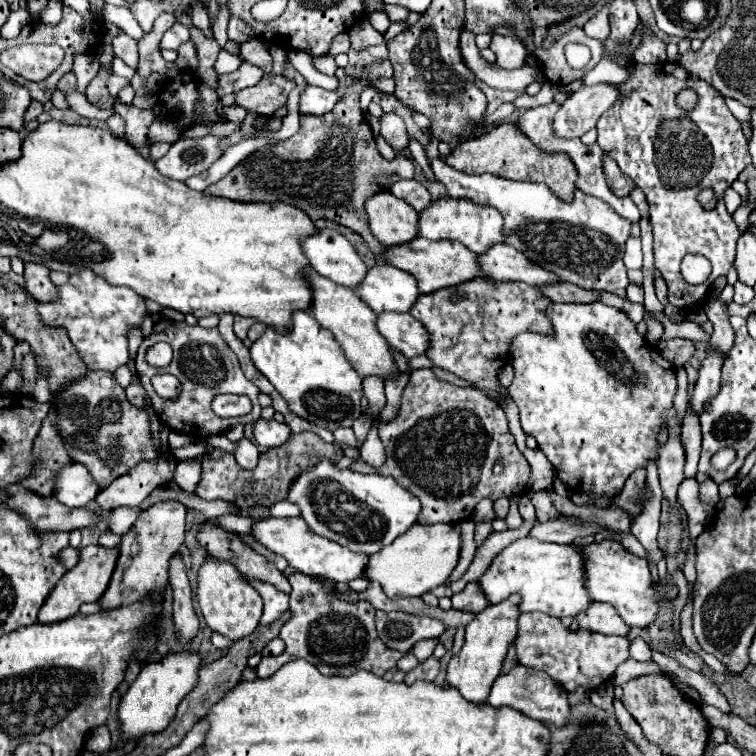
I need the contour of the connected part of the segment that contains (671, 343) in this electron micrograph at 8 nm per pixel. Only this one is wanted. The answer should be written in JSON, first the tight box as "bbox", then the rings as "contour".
{"bbox":[658,337,696,367],"contour":[[[676,337],[676,339],[668,339],[668,341],[660,341],[658,343],[658,351],[674,367],[682,367],[682,365],[686,365],[690,361],[690,357],[694,355],[696,347],[694,347],[694,343],[690,339]]]}

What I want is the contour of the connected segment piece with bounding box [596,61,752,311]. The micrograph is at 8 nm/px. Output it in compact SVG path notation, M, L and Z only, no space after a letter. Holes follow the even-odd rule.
M628 63L632 77L630 81L620 85L620 99L612 109L608 109L600 119L598 119L598 145L602 151L612 157L620 171L634 179L636 187L640 187L648 199L650 205L650 223L654 229L654 267L662 273L666 285L668 285L668 301L684 311L694 311L698 303L708 295L710 285L716 277L728 275L734 255L736 255L736 241L740 239L742 231L734 223L732 215L724 207L724 191L736 181L740 171L750 165L750 155L748 155L748 145L746 137L740 129L740 123L736 117L728 111L724 105L724 97L710 87L702 79L692 79L678 63L654 63L654 65L640 65L640 63ZM682 89L692 89L698 93L698 103L692 111L684 111L676 103L676 95ZM704 189L712 189L718 203L714 209L704 209L698 203L698 193ZM694 253L694 255L704 255L712 263L712 273L708 281L702 285L690 285L684 281L680 273L680 261L684 255Z

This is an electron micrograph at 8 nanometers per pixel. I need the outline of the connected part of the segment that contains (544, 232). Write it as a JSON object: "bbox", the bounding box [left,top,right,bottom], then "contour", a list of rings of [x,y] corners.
{"bbox":[432,159,632,297],"contour":[[[432,159],[432,171],[436,179],[444,183],[448,197],[470,199],[476,205],[498,209],[504,217],[504,243],[528,255],[528,259],[532,259],[532,263],[538,267],[554,271],[554,275],[560,275],[562,281],[574,283],[582,289],[610,291],[624,297],[628,277],[622,255],[632,223],[622,219],[602,199],[584,195],[580,189],[576,189],[574,201],[566,203],[556,199],[556,195],[552,195],[544,183],[508,181],[492,173],[466,175],[442,159]]]}

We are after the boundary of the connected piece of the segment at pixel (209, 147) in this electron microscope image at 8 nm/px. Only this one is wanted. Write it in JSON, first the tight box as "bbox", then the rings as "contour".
{"bbox":[154,137,224,181],"contour":[[[216,137],[186,139],[186,141],[176,141],[170,147],[170,151],[154,165],[162,175],[186,181],[188,177],[206,171],[222,153],[224,149],[218,149]]]}

